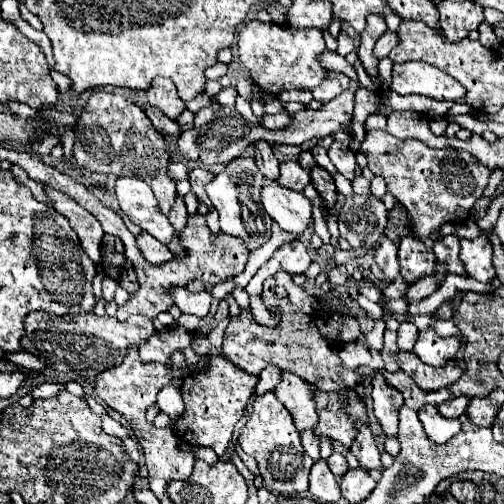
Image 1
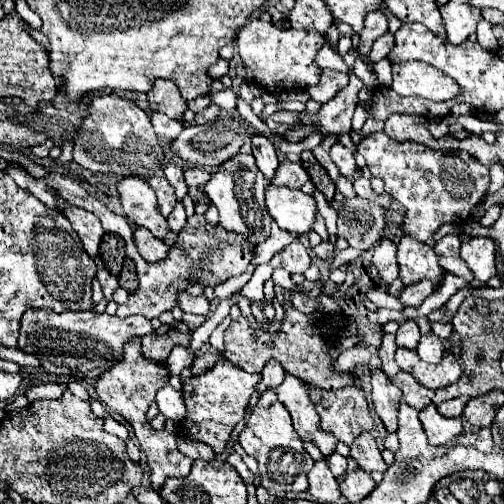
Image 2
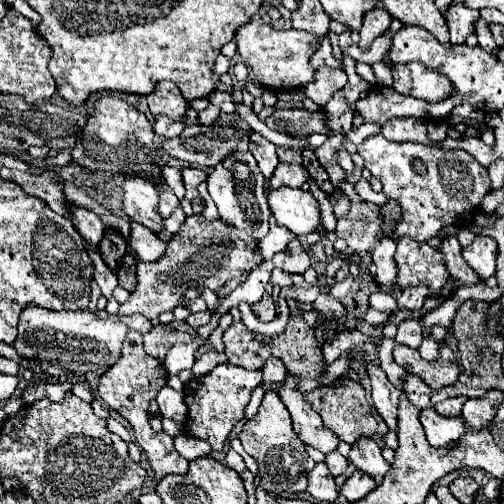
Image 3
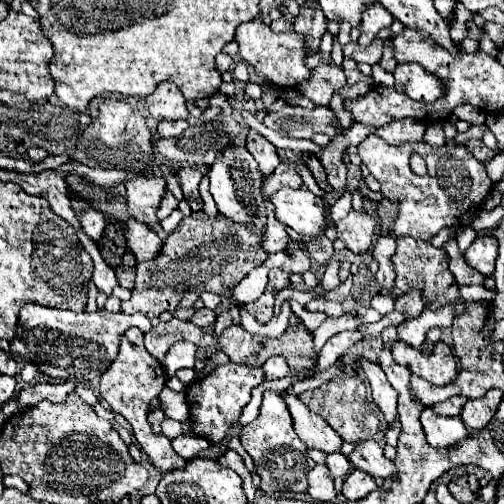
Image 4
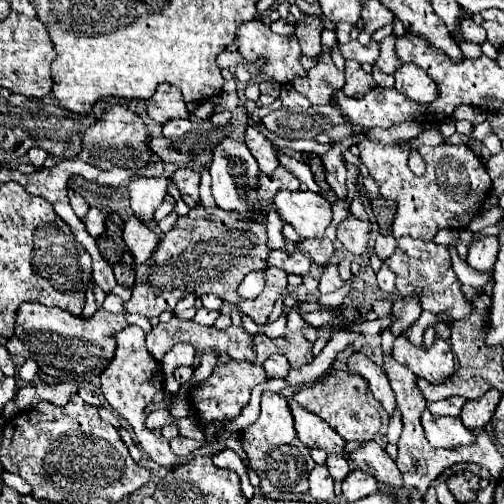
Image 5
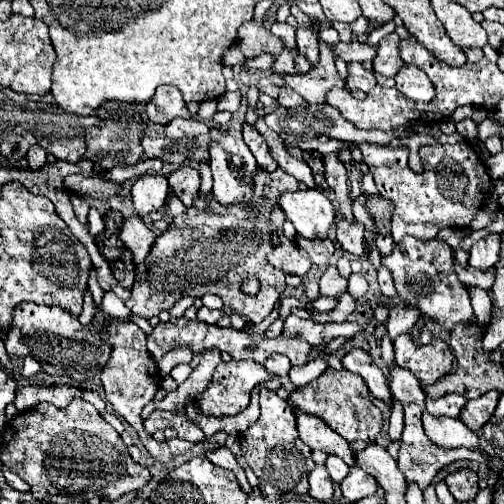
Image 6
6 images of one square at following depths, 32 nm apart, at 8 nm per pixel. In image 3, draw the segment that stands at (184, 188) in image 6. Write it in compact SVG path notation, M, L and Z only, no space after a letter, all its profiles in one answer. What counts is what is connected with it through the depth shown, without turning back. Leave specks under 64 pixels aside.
M184 168L182 178L184 178L184 186L186 186L186 198L192 202L194 212L202 214L206 208L206 202L202 200L200 192L198 192L198 184L208 180L208 174L204 170L198 170L198 168Z

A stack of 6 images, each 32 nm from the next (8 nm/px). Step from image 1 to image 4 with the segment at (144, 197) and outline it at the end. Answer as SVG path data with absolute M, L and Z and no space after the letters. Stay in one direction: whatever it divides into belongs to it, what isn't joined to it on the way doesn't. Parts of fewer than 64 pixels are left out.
M136 176L126 180L124 188L126 188L126 206L128 212L134 220L154 228L160 224L156 210L160 204L160 198L164 194L164 178L144 178L144 176Z

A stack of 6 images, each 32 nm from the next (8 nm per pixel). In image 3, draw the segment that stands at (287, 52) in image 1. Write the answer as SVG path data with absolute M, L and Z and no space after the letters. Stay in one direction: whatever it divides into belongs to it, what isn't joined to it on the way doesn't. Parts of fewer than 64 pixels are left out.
M254 16L248 24L238 28L234 40L238 44L238 54L242 56L242 62L252 70L256 80L268 90L274 92L294 90L314 80L316 68L310 66L310 58L320 48L322 38L300 30L274 30L260 16Z

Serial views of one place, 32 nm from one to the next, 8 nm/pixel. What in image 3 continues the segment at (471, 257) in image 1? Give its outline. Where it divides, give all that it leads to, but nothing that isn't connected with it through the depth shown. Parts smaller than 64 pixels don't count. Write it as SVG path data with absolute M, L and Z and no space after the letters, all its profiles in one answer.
M476 236L470 246L462 248L462 256L468 266L480 276L480 280L488 280L496 272L496 240L488 236Z

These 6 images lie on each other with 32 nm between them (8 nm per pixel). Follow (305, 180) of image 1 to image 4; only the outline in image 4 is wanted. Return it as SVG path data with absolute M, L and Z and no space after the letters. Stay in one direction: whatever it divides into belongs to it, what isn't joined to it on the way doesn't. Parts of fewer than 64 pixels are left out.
M278 164L278 168L272 172L272 176L264 178L264 184L262 184L262 194L268 198L270 194L274 194L276 190L284 188L284 186L290 186L290 188L300 188L302 186L302 176L300 172L294 168L294 166L288 166L288 164Z

